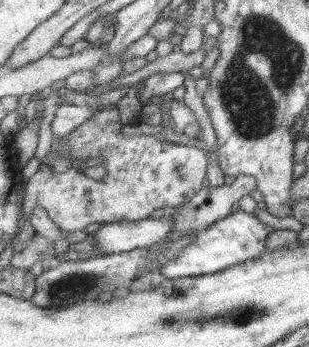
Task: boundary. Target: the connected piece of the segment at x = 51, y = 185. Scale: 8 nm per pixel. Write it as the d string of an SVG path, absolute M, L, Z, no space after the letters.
M107 106L103 111L99 111L89 121L78 127L64 144L64 151L72 155L74 163L76 159L82 162L90 159L100 158L107 173L101 181L94 181L88 175L84 175L78 167L72 167L67 172L54 172L48 164L41 163L38 171L28 180L26 192L26 209L34 211L32 205L38 201L53 219L54 223L64 232L74 232L83 230L84 227L92 223L114 223L121 221L140 221L148 219L156 209L169 210L180 206L195 197L204 188L204 179L208 175L208 155L206 149L200 144L190 142L186 139L174 140L167 137L160 140L156 134L134 135L126 137L122 133L125 125L122 125L120 109L114 106Z

